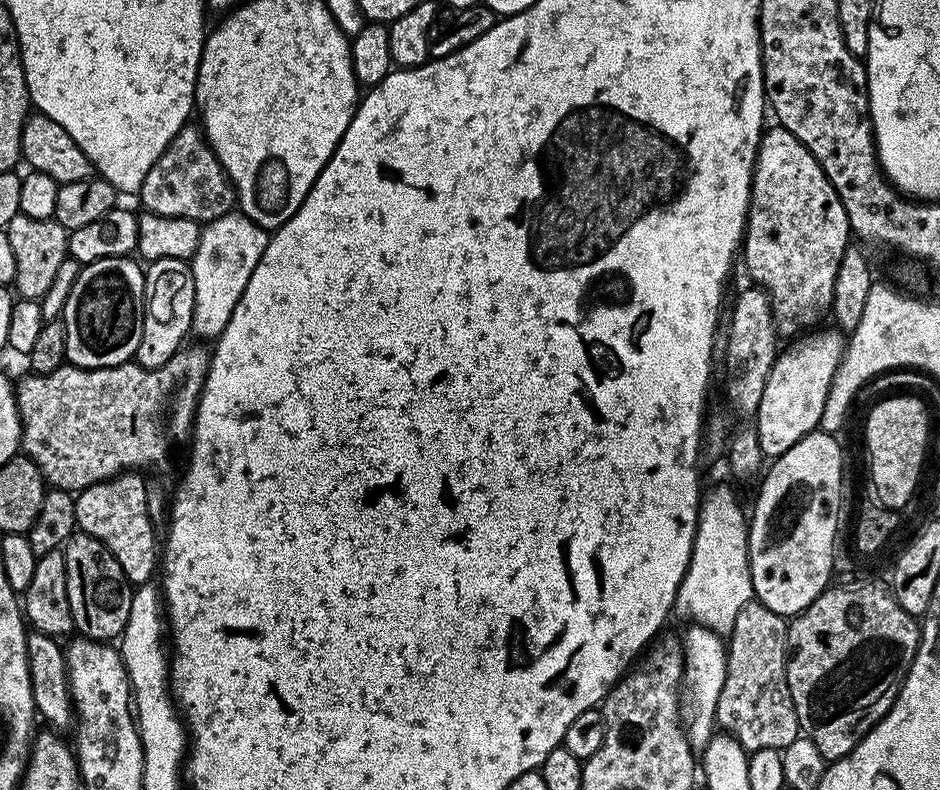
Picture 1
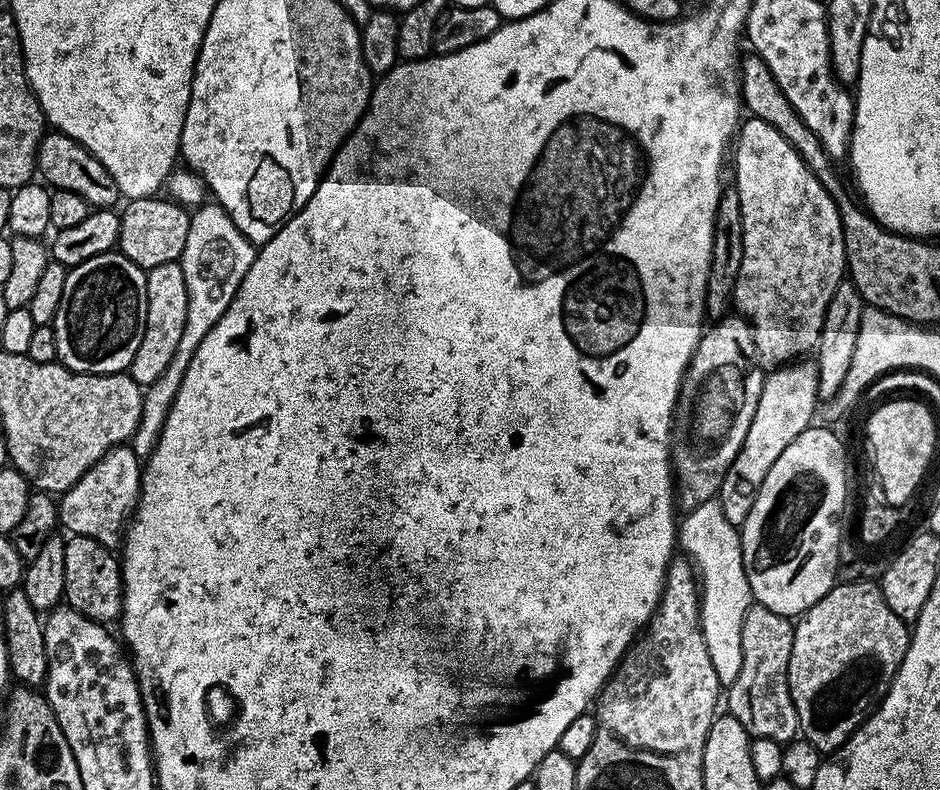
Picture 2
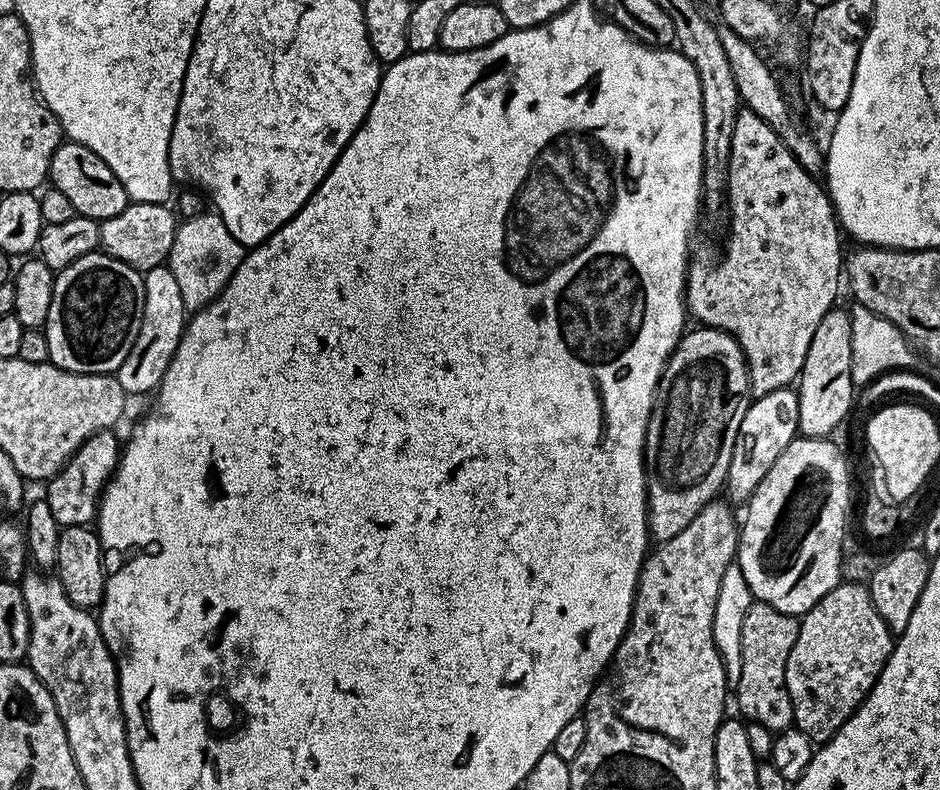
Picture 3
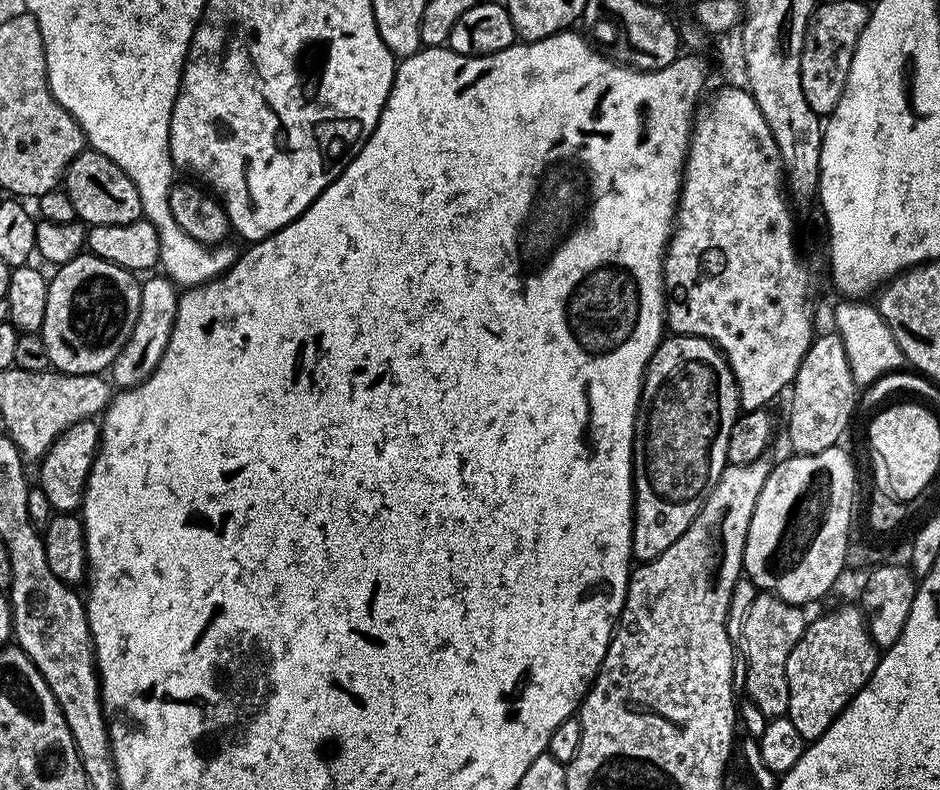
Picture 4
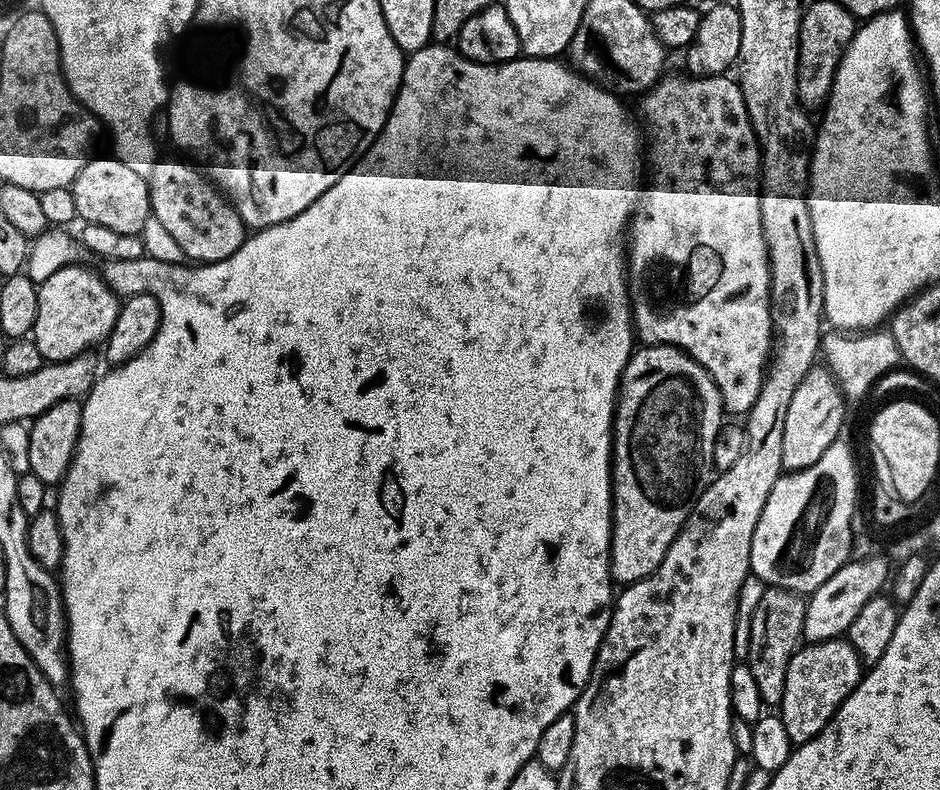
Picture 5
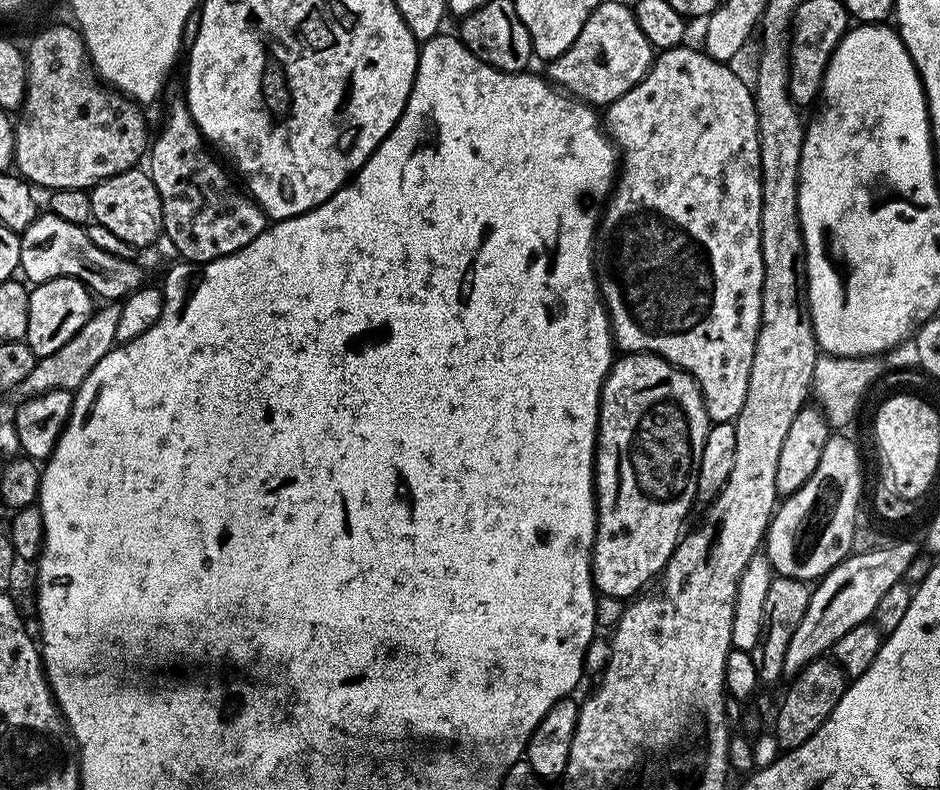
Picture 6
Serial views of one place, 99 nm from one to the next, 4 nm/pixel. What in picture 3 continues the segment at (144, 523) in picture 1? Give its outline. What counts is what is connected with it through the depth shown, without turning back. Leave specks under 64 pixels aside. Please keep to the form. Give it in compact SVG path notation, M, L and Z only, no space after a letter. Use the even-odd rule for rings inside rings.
M112 430L95 432L87 442L64 464L64 469L57 476L47 481L46 499L50 506L50 514L60 523L61 528L70 526L91 525L96 513L100 511L100 496L108 481L112 479L116 464L120 461L122 440Z

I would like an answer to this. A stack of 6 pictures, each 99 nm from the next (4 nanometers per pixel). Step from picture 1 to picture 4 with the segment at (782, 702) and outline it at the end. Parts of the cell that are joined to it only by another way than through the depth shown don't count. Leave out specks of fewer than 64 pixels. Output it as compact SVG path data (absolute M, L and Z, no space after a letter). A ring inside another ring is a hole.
M757 591L754 602L750 602L750 610L744 619L742 633L742 645L744 644L744 656L742 652L742 668L744 664L744 688L748 691L747 699L769 720L787 717L790 706L790 686L786 682L786 658L790 658L790 650L798 646L798 638L807 630L810 623L809 617L804 617L805 609L798 604L786 602L773 592Z

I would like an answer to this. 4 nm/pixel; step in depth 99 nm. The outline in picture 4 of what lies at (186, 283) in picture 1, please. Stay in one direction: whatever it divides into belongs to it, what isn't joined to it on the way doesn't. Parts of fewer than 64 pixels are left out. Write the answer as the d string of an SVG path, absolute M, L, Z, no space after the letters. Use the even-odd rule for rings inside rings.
M164 274L149 275L141 283L138 320L134 322L132 337L128 339L126 346L122 346L118 358L114 358L110 369L111 383L117 389L123 390L140 384L158 366L166 350L166 342L170 342L170 330L174 326L177 299L177 285Z

